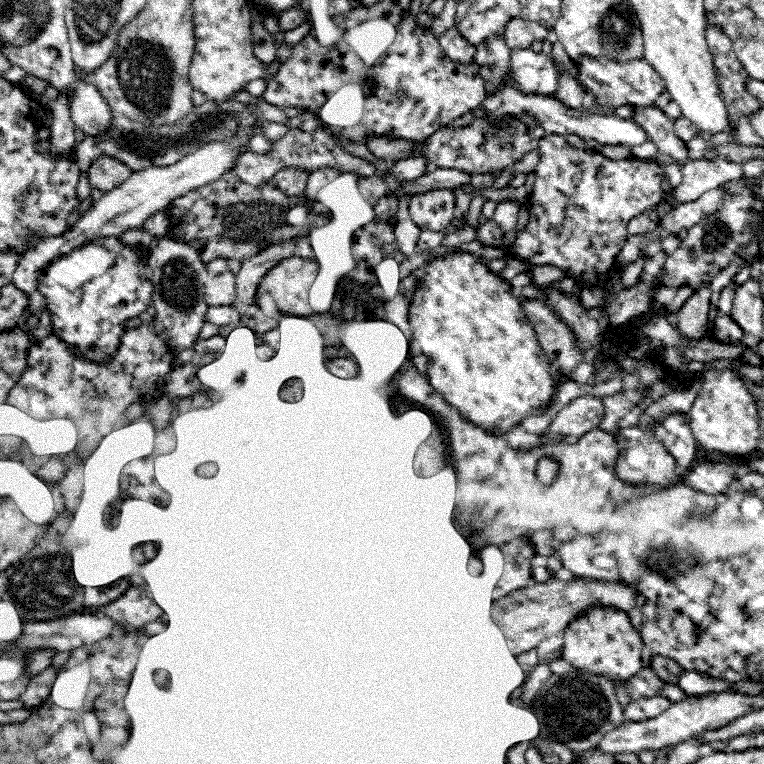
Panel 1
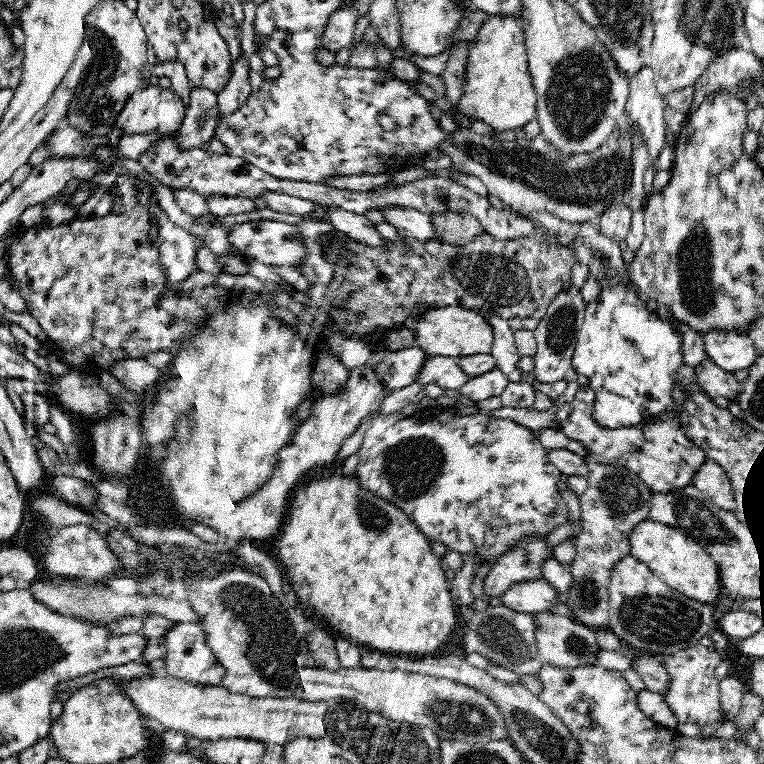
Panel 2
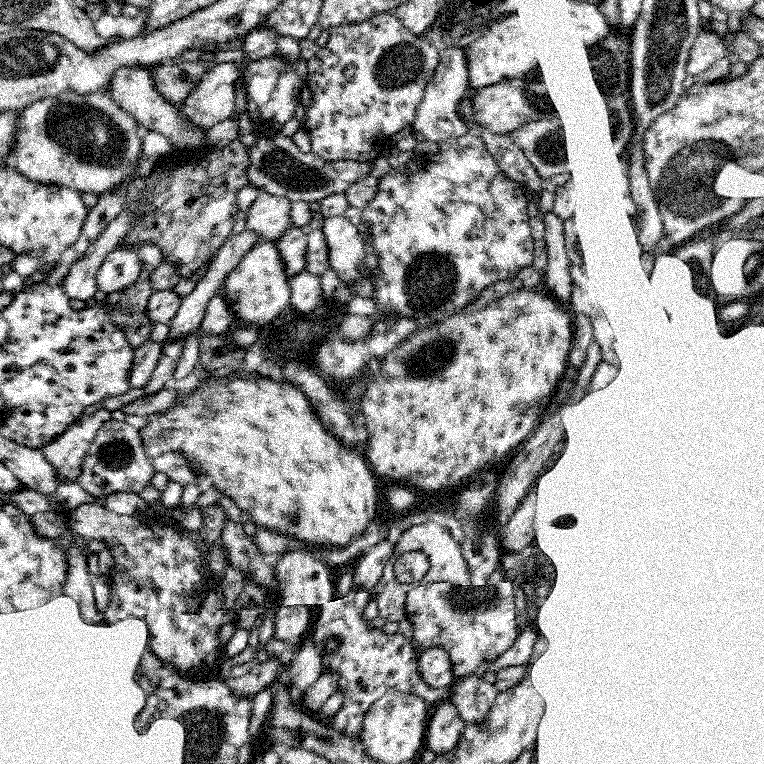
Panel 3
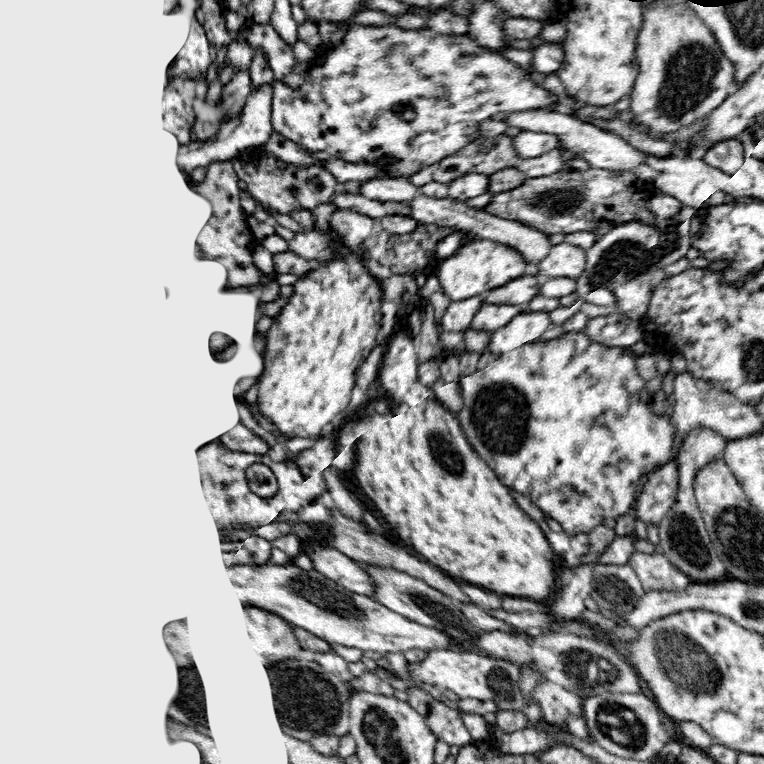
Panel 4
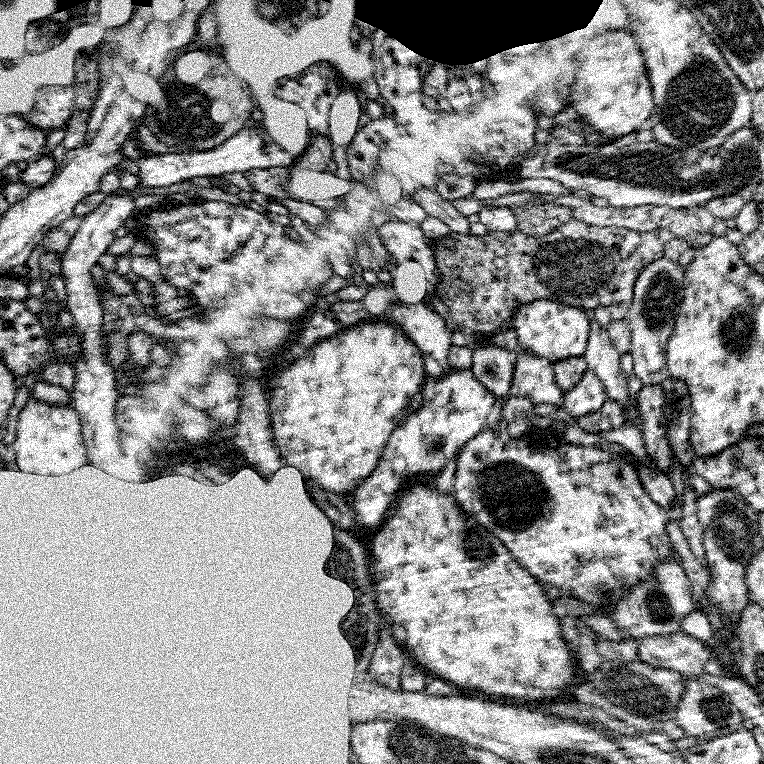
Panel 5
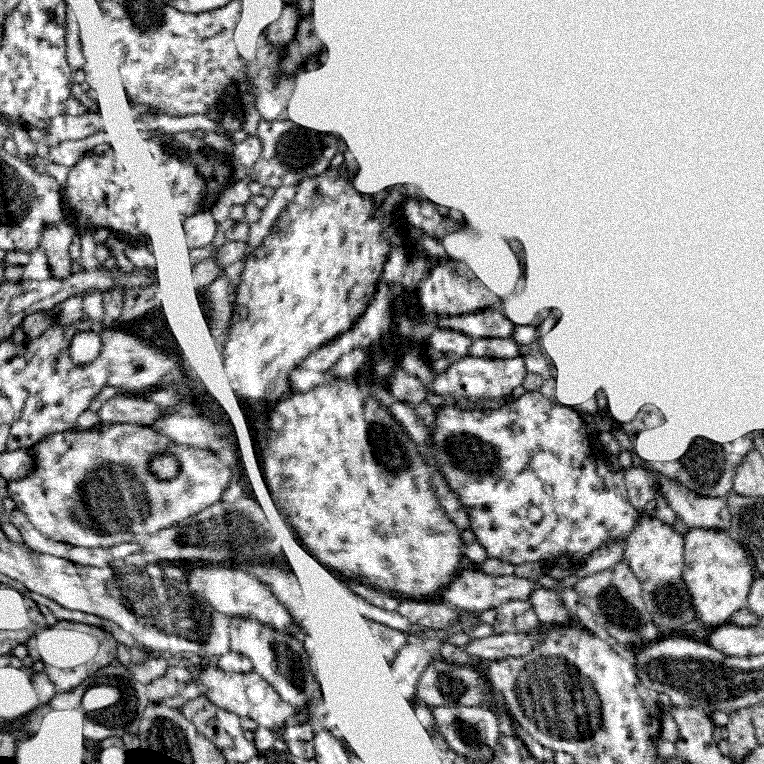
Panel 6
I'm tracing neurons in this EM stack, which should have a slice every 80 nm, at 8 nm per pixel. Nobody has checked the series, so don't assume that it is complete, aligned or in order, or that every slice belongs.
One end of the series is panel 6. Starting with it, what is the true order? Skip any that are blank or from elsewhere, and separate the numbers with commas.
6, 3, 4, 1, 2, 5

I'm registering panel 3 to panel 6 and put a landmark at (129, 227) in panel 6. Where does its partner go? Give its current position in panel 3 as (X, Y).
(184, 608)

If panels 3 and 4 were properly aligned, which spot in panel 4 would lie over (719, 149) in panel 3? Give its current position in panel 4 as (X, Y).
(717, 686)

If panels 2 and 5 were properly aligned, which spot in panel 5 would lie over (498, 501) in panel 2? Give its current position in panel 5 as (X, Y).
(619, 554)

